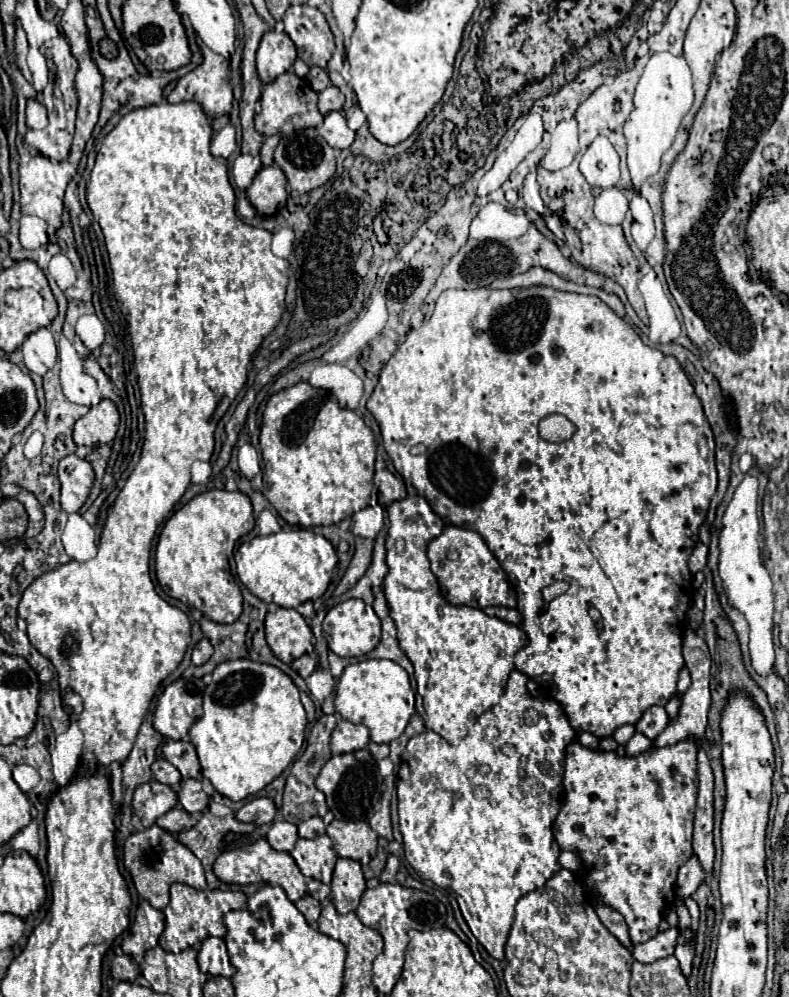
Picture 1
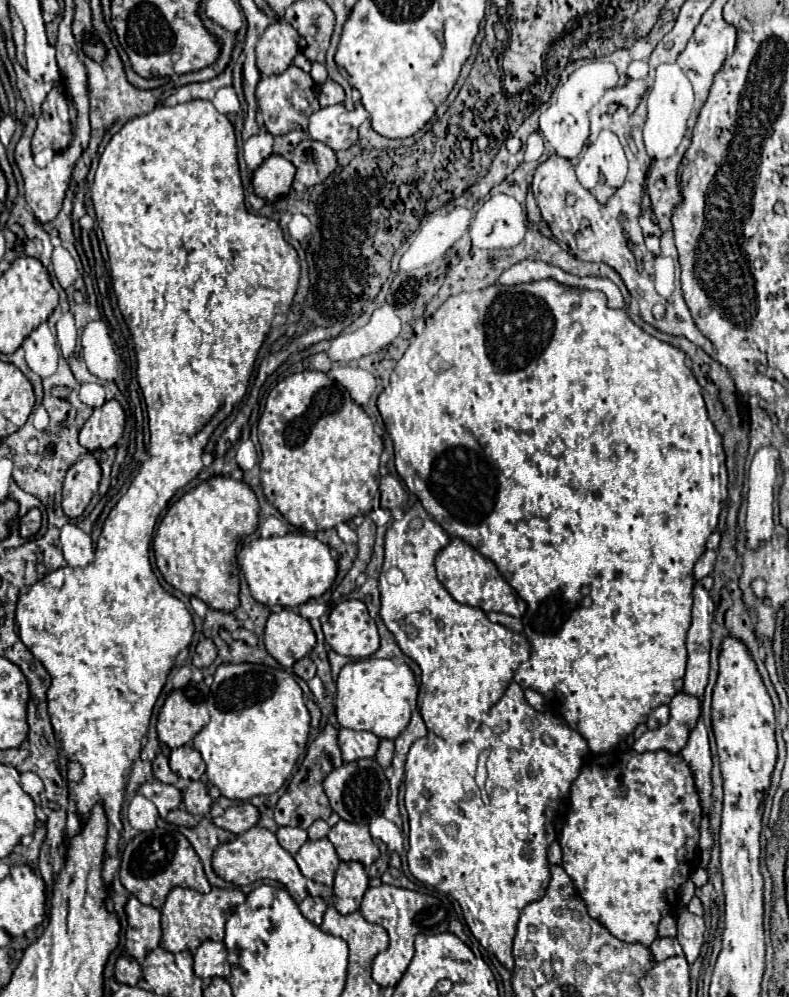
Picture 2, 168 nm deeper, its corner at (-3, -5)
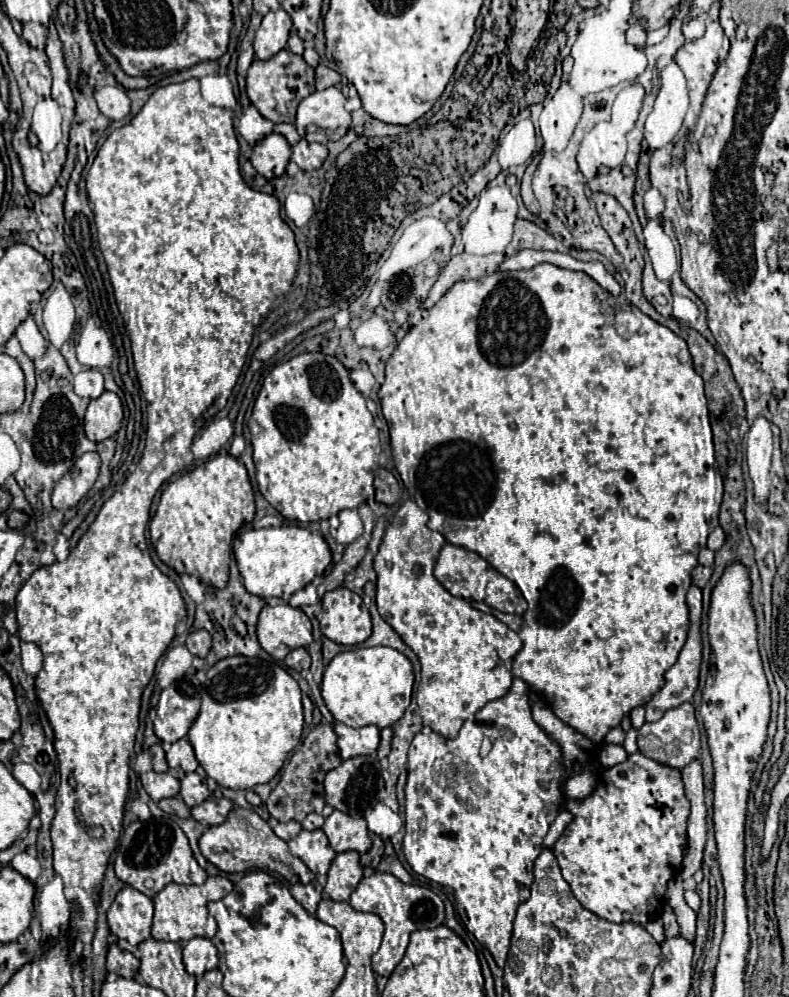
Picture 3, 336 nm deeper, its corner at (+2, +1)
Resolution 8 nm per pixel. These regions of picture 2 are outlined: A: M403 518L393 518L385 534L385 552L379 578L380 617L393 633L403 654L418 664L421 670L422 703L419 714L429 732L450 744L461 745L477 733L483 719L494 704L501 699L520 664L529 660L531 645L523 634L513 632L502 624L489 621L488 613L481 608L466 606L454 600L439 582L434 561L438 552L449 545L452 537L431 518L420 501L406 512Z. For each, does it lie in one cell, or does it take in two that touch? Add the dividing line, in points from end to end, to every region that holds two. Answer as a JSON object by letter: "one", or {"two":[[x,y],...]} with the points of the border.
{"A":"one"}

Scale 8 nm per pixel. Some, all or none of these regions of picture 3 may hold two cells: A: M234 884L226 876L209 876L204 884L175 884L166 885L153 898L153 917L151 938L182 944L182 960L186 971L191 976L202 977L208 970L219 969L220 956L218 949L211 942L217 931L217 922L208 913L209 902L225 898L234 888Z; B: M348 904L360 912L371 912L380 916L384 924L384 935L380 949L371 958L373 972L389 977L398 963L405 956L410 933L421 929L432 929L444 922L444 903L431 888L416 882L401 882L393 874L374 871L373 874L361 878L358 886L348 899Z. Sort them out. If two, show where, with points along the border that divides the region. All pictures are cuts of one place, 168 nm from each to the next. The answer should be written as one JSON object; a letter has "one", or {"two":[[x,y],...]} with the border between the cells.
{"A":{"two":[[210,939],[196,936],[182,944]]},"B":"one"}

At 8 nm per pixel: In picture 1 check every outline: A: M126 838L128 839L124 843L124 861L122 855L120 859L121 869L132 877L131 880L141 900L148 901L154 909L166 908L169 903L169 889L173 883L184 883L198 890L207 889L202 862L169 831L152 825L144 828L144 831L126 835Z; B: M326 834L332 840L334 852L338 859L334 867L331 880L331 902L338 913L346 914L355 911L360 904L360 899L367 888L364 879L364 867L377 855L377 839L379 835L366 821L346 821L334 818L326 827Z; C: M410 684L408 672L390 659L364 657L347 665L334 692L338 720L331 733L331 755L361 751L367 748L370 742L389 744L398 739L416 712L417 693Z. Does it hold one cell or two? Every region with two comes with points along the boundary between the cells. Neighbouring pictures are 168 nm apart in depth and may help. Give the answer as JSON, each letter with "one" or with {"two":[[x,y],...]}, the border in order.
{"A":"one","B":{"two":[[338,858],[353,858],[363,867]]},"C":{"two":[[338,717],[361,723],[368,730],[371,741]]}}

